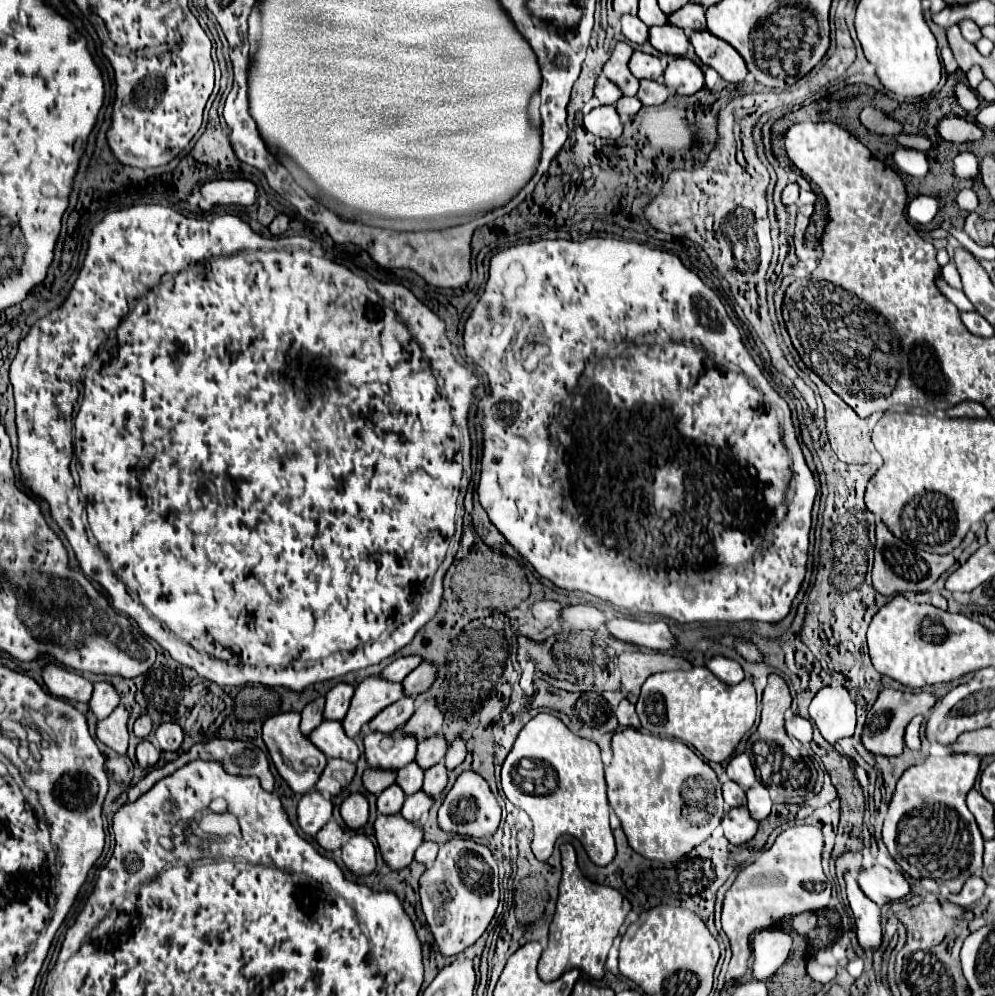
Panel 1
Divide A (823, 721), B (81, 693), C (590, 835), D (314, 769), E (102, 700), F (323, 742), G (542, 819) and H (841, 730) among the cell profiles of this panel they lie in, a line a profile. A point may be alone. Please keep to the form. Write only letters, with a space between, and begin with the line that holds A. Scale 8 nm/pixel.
A H
B
C G
D
E
F

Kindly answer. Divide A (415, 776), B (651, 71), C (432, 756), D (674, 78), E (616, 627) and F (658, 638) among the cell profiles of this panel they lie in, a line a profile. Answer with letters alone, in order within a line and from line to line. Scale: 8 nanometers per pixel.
A
B
C
D
E F

